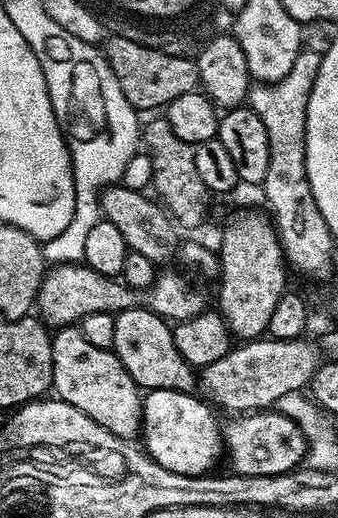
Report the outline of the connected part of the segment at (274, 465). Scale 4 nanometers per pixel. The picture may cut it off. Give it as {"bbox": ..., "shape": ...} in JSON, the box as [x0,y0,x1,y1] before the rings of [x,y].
{"bbox":[223,409,307,477],"shape":[[[266,409],[256,413],[241,413],[236,417],[230,419],[233,420],[231,420],[229,424],[226,422],[223,427],[223,451],[227,456],[227,463],[229,459],[228,470],[232,472],[232,474],[250,475],[251,477],[259,477],[260,475],[282,475],[283,473],[287,473],[288,471],[298,470],[298,468],[300,468],[302,464],[306,462],[307,448],[305,445],[305,438],[303,437],[303,433],[299,429],[299,425],[295,425],[295,421],[291,421],[291,417],[287,417],[286,415],[281,414],[281,412],[276,409]]]}

